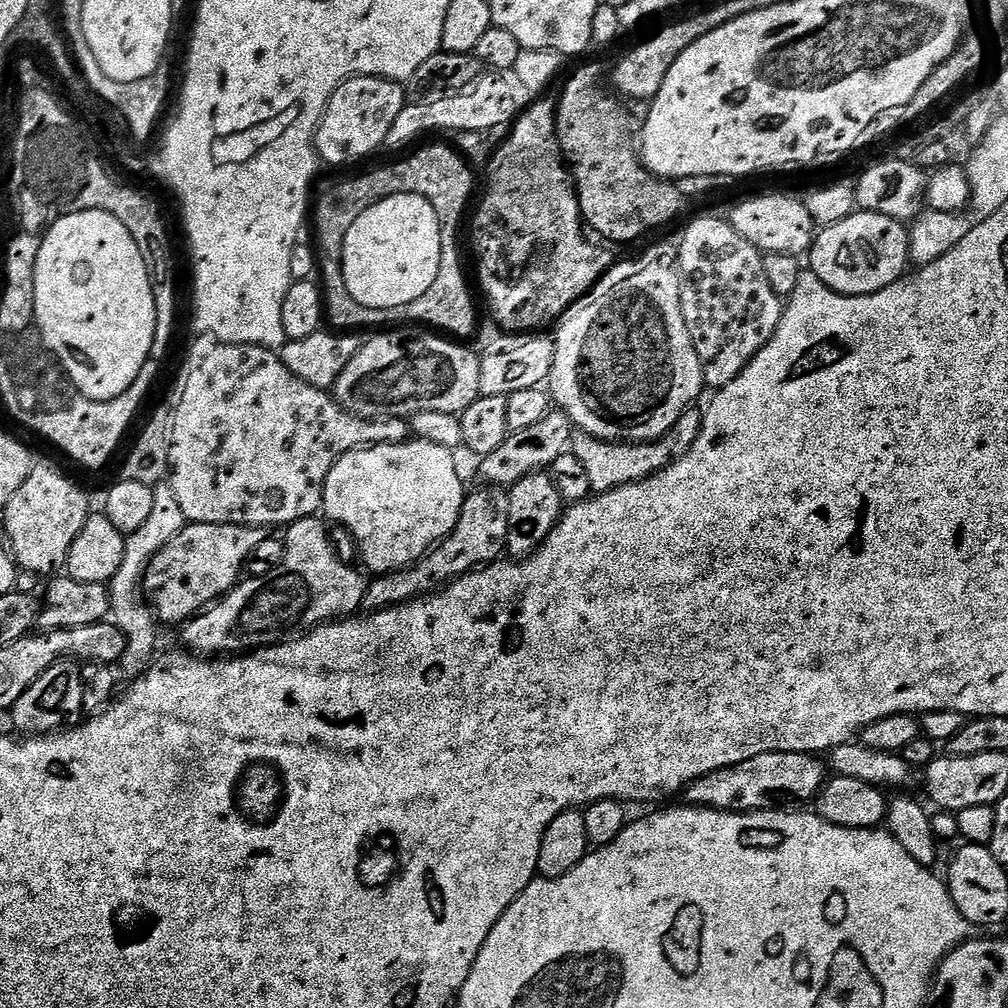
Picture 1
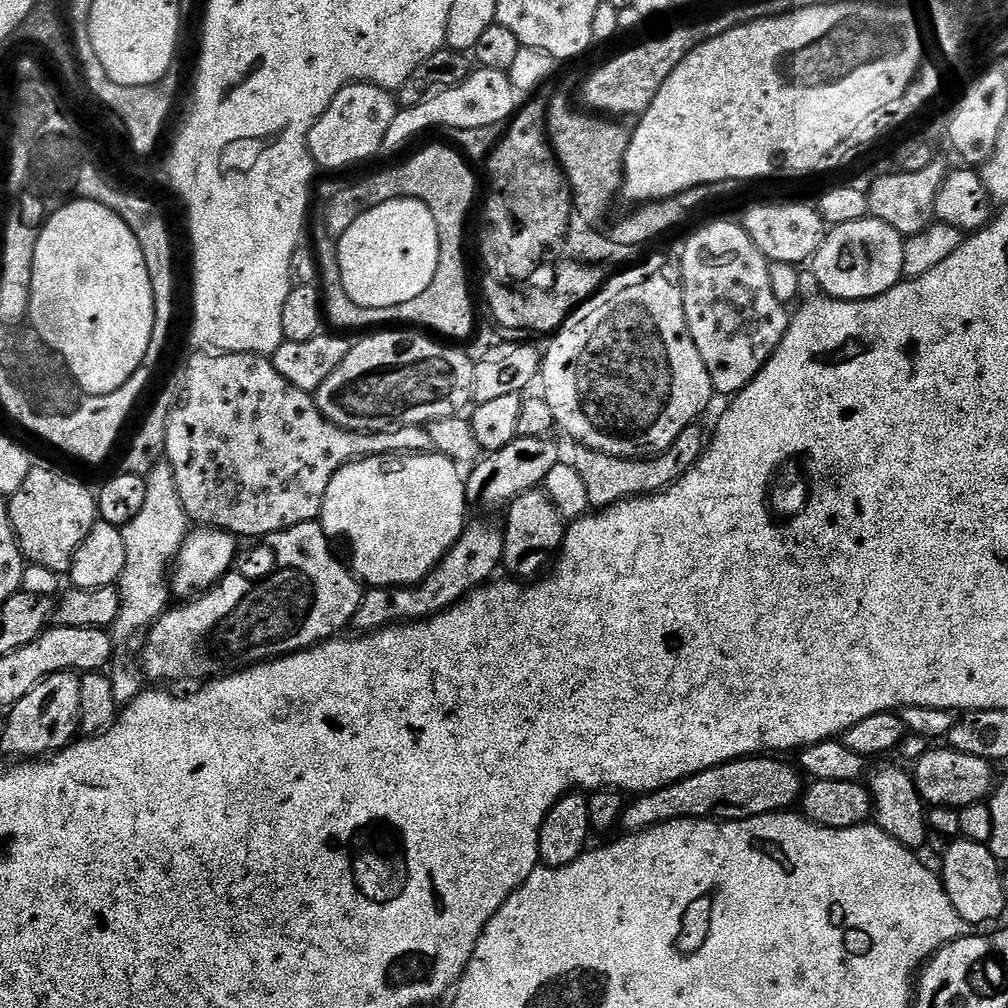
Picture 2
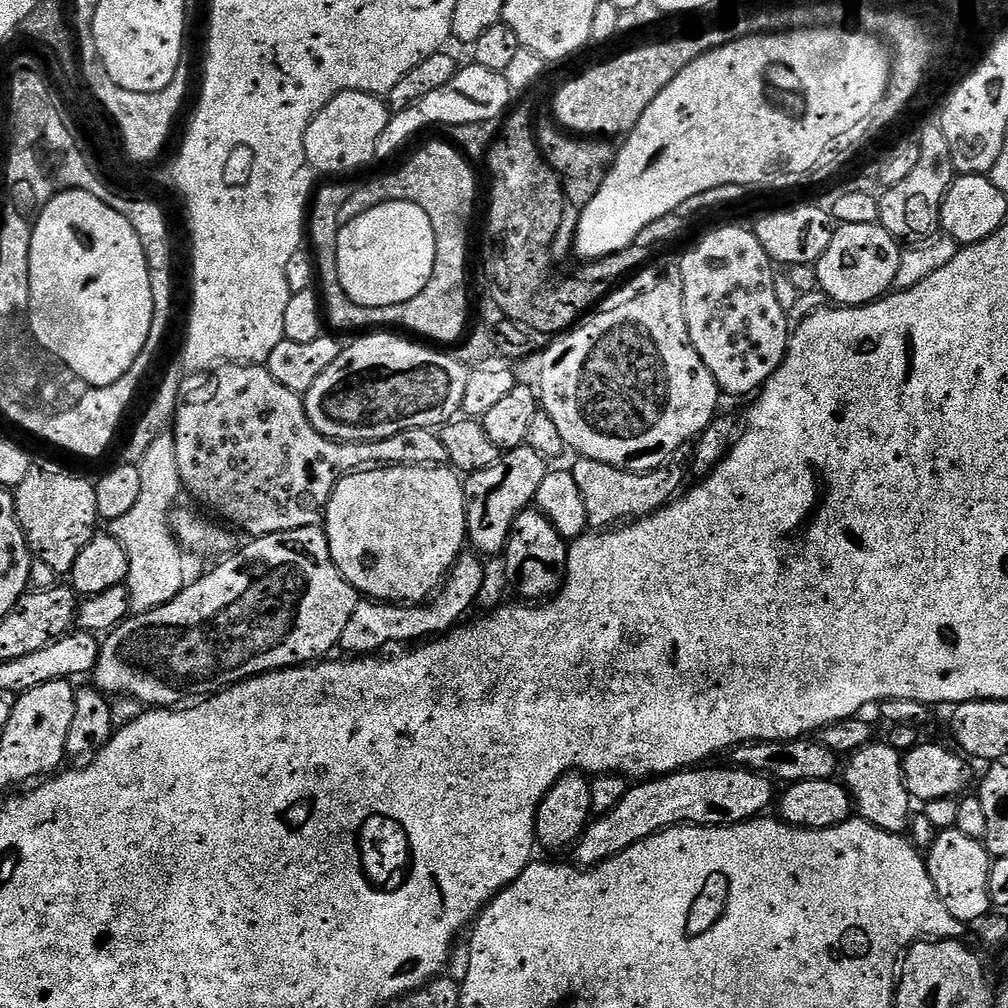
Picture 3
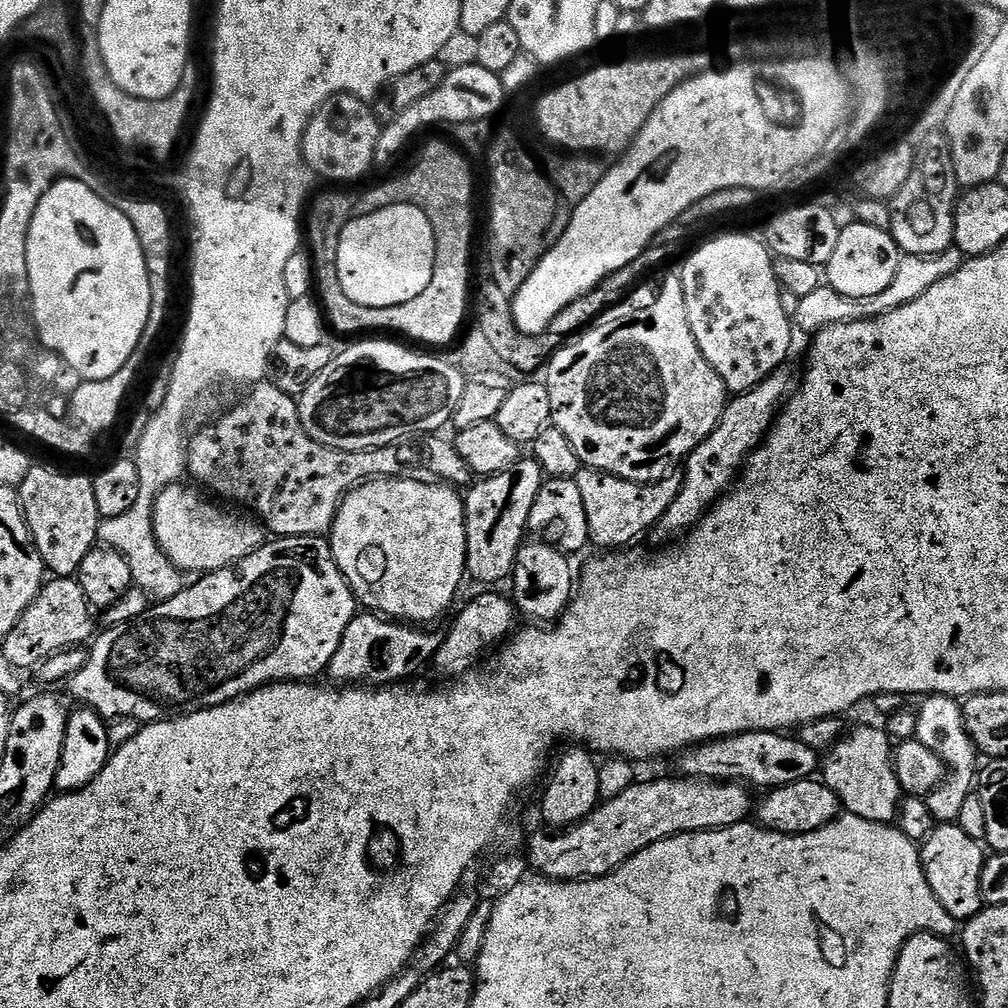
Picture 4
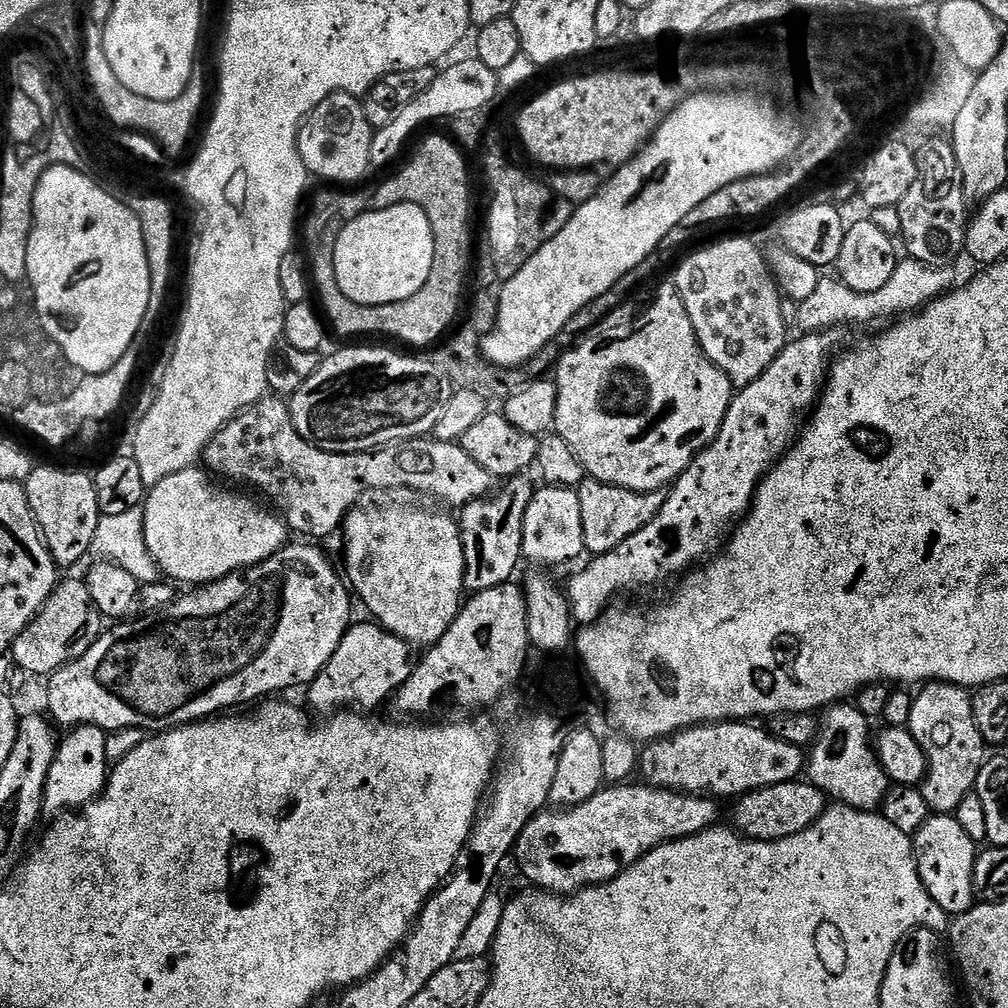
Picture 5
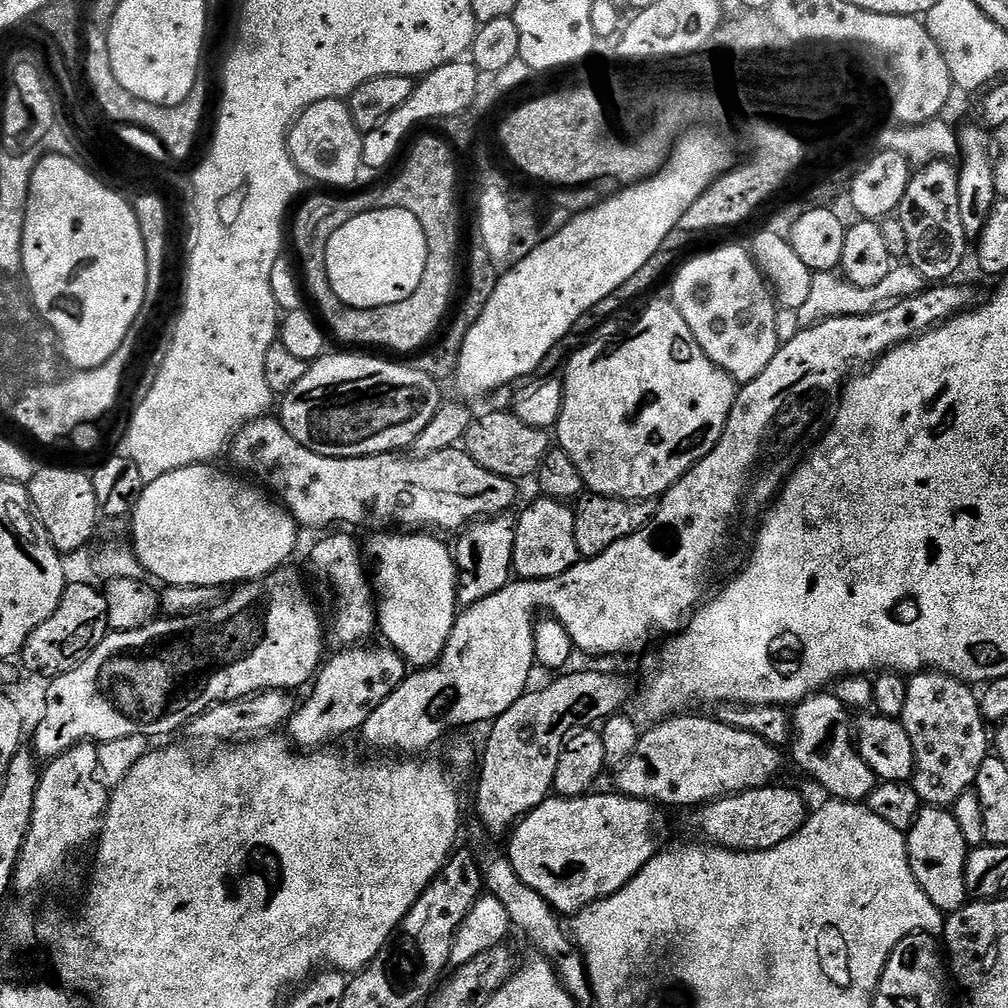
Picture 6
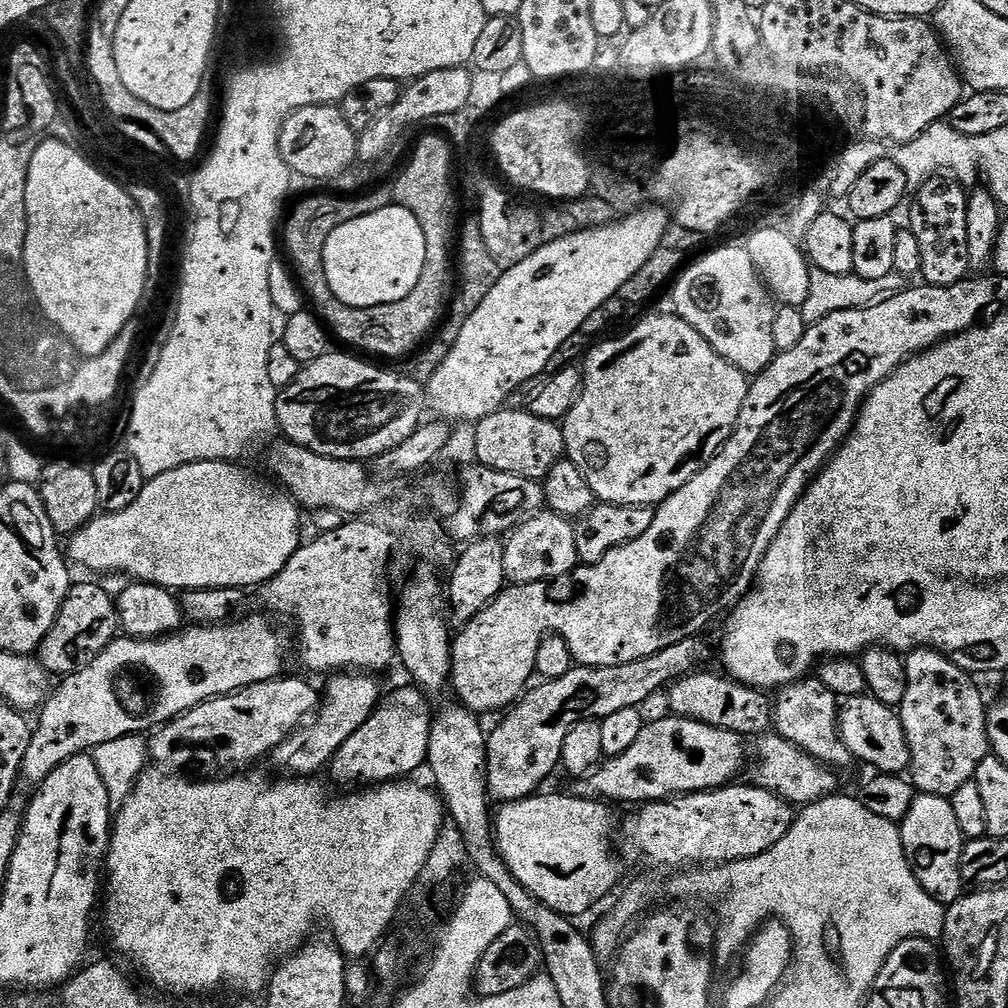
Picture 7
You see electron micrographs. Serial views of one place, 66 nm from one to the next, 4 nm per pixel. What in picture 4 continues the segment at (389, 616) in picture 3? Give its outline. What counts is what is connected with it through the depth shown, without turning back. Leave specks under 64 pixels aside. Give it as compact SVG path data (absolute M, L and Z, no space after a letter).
M358 614L350 626L346 626L346 634L342 634L342 642L338 642L338 650L327 666L327 675L332 675L333 681L348 686L387 686L405 681L427 660L428 663L435 661L436 651L442 646L445 633L432 631L436 630L397 622L379 614Z

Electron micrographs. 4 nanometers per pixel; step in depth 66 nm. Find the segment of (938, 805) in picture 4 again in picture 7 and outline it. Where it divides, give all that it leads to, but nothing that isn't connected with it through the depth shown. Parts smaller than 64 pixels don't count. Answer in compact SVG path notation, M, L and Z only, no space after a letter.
M914 648L903 657L903 661L908 686L898 711L903 730L906 732L907 745L910 746L911 762L908 771L910 781L921 795L928 793L951 799L959 787L975 779L982 759L990 754L988 731L985 726L987 703L984 704L979 688L972 681L975 679L935 648Z

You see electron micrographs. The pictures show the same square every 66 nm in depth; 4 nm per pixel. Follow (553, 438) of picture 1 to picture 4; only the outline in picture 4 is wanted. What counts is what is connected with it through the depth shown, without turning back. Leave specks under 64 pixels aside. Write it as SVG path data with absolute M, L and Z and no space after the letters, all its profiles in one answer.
M522 458L505 472L477 479L476 485L473 483L467 489L468 496L466 492L463 497L466 522L466 572L471 579L473 576L478 583L484 584L480 586L496 586L499 580L507 581L511 577L512 568L516 564L516 555L529 531L528 519L530 510L534 510L534 498L538 498L538 490L544 485L545 479L538 461L534 458Z

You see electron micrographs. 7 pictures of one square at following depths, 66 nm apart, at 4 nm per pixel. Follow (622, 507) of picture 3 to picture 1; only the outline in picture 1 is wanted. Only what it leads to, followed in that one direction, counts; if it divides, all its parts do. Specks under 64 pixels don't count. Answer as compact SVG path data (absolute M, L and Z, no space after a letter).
M693 406L674 422L674 426L657 440L651 440L645 444L622 444L619 440L603 440L594 438L594 434L586 434L579 430L573 431L570 451L578 462L582 462L582 470L586 470L588 484L593 493L609 492L618 486L636 484L639 480L650 478L658 474L662 469L680 460L698 442L698 434L704 428L704 408Z

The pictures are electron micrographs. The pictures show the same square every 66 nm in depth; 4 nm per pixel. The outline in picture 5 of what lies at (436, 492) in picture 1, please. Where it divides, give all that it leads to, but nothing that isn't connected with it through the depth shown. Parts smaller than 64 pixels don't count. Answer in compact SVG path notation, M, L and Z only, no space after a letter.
M364 506L357 507L349 512L348 519L342 525L342 537L344 536L344 564L348 567L346 571L346 580L350 585L351 591L355 593L362 603L368 607L368 612L373 621L379 624L388 632L393 632L398 638L402 638L410 646L416 644L424 644L423 646L431 646L437 644L442 638L442 634L446 634L446 630L450 630L450 626L454 622L454 618L459 614L462 601L466 596L464 586L464 555L462 554L462 538L460 537L460 526L455 519L452 520L444 512L423 512L422 509L416 508L411 512L408 508L396 508L393 512L367 512Z

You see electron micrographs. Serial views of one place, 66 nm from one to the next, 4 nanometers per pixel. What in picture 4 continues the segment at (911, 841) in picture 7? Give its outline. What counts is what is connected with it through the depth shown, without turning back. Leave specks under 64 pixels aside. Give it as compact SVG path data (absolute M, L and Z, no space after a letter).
M956 822L941 823L922 842L920 861L926 874L926 882L930 882L930 890L934 890L934 898L942 902L946 914L950 914L957 922L968 920L985 907L980 893L985 859L985 845L970 838L970 834L966 834L966 830L962 830Z

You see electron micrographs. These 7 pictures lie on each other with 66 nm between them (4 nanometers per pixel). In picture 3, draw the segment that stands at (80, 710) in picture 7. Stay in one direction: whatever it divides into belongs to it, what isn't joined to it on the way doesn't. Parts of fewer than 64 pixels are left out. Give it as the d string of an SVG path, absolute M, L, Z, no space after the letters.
M323 527L299 528L298 530L286 530L278 534L266 534L247 541L249 544L235 554L229 555L217 568L209 570L205 576L200 576L196 581L185 583L184 588L170 602L158 606L149 612L129 615L117 628L112 629L103 637L100 645L100 657L96 663L94 673L95 687L105 694L113 697L131 696L144 706L152 708L172 708L181 703L180 695L185 692L192 698L207 698L223 692L232 684L240 684L252 676L261 676L267 672L277 672L280 668L298 668L302 664L319 662L329 655L331 648L335 649L342 638L342 630L346 630L346 622L350 622L350 614L354 614L358 593L355 586L334 566L334 558L330 558L330 546L328 535Z

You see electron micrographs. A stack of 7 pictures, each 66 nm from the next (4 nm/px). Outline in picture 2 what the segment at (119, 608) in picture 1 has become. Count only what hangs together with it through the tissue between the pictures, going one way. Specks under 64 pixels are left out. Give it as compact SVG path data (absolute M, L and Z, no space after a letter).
M161 462L153 472L148 473L146 479L146 503L142 510L138 510L135 518L122 529L126 542L126 570L122 570L118 581L120 609L116 623L110 629L112 643L115 645L110 672L114 700L118 708L127 707L134 698L145 691L146 677L137 656L137 641L169 607L170 569L190 531L190 521L180 501L172 467L166 462Z

